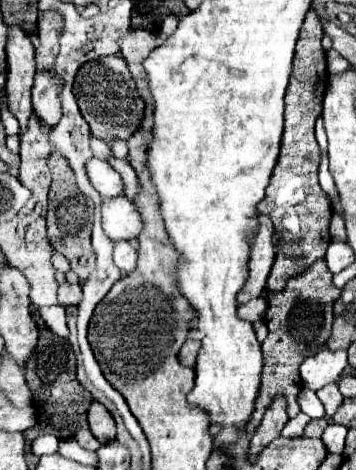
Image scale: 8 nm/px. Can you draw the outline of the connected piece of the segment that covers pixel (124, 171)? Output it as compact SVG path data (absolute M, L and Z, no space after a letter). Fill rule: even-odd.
M111 156L109 160L107 160L117 172L119 172L119 176L123 178L123 184L125 184L125 196L129 198L129 200L133 200L133 196L135 196L135 188L139 186L137 184L137 174L135 174L135 170L129 166L129 162L125 162L125 160L121 160L121 158L115 158L115 156Z

